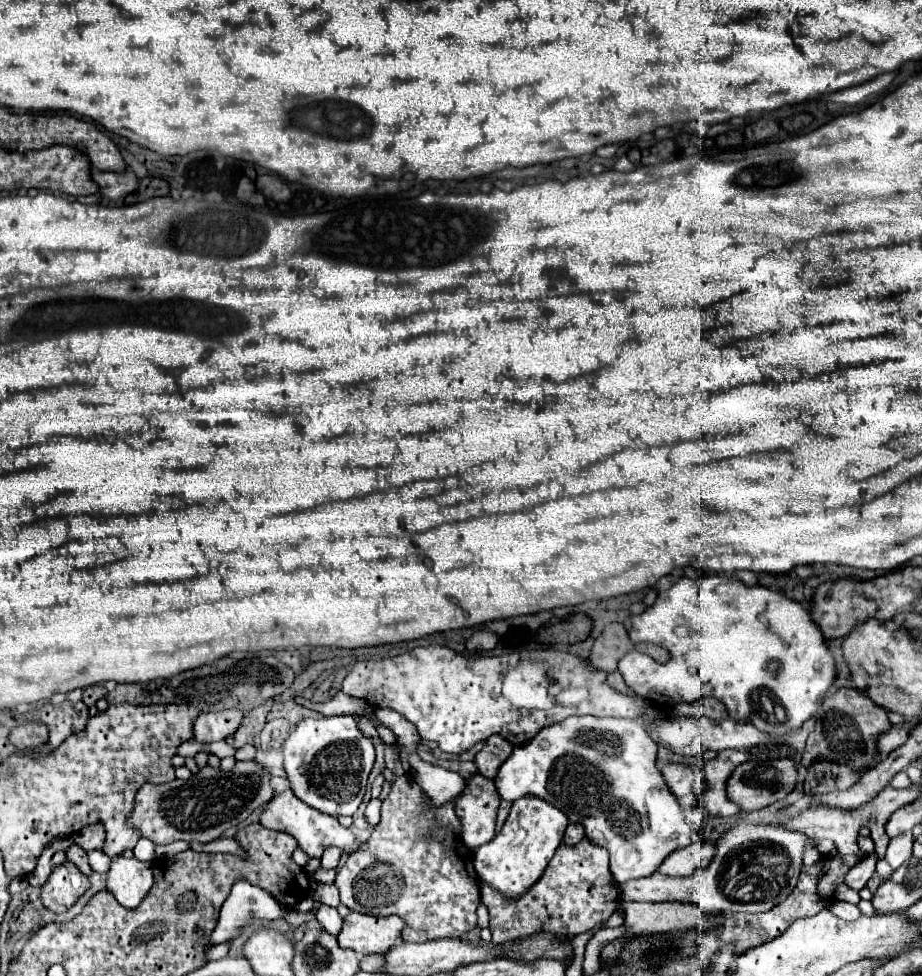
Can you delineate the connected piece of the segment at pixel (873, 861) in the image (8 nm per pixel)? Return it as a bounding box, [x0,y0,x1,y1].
[845,853,879,891]

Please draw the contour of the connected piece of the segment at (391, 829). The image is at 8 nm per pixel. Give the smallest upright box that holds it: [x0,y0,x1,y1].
[335,775,479,941]

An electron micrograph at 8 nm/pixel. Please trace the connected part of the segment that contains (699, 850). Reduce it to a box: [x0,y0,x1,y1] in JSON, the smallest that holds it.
[658,835,717,877]

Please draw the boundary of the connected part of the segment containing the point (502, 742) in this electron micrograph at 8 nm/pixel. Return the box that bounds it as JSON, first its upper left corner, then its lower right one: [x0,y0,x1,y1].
[473,735,513,779]

